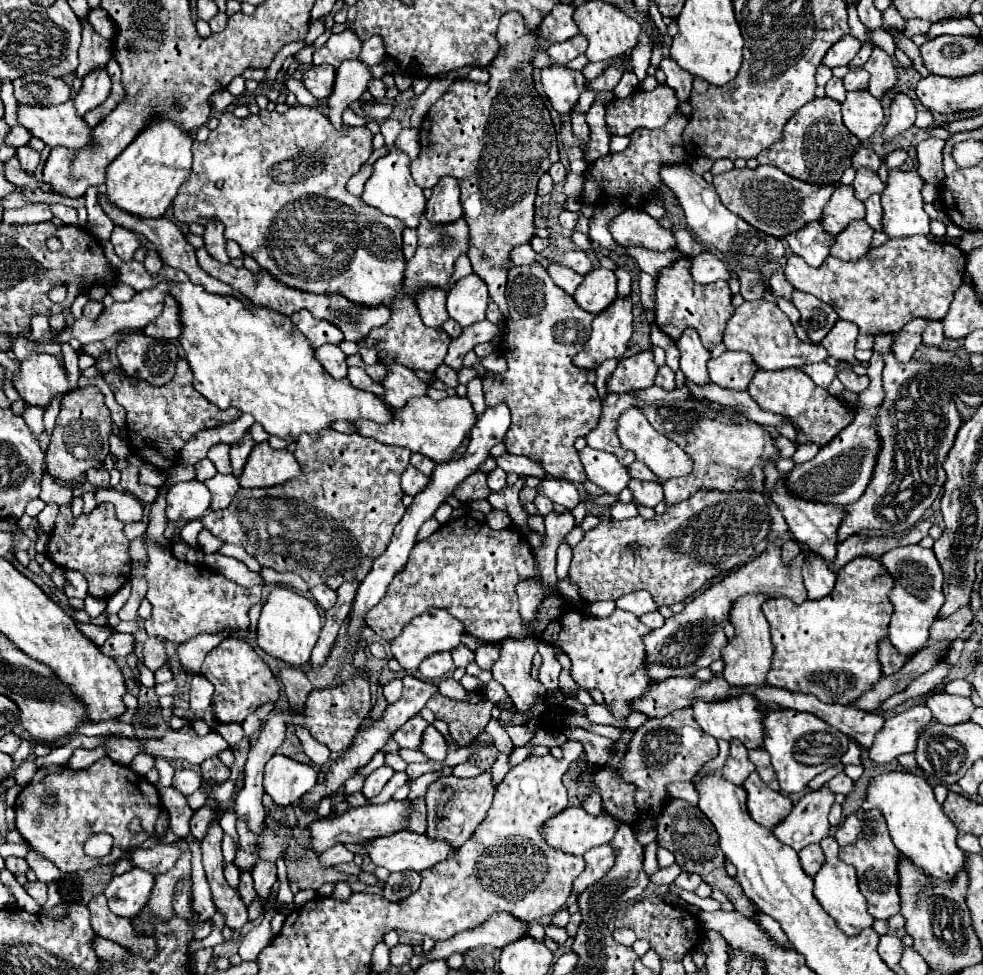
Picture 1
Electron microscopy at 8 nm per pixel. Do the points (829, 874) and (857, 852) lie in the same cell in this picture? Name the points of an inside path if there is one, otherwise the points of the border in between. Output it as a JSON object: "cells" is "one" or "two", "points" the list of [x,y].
{"cells":"two","points":[[841,848],[838,857],[843,862],[852,865],[856,870],[860,891],[867,901],[868,913],[875,920]]}

